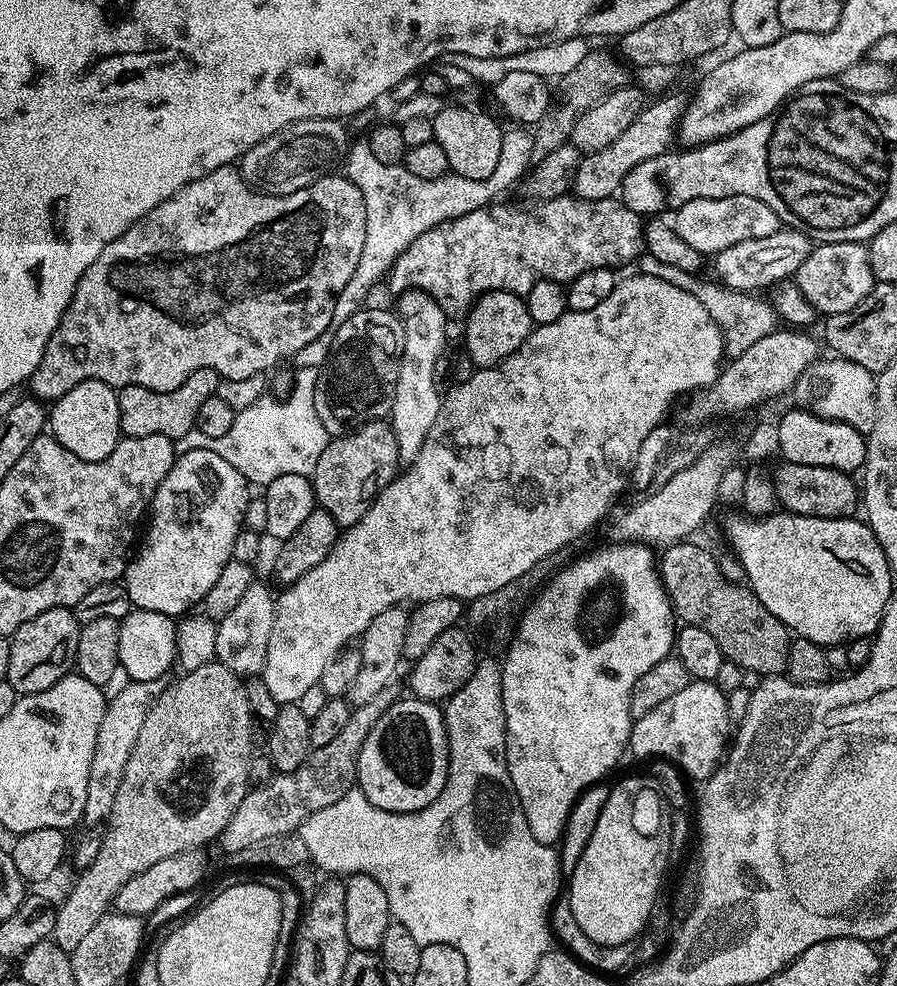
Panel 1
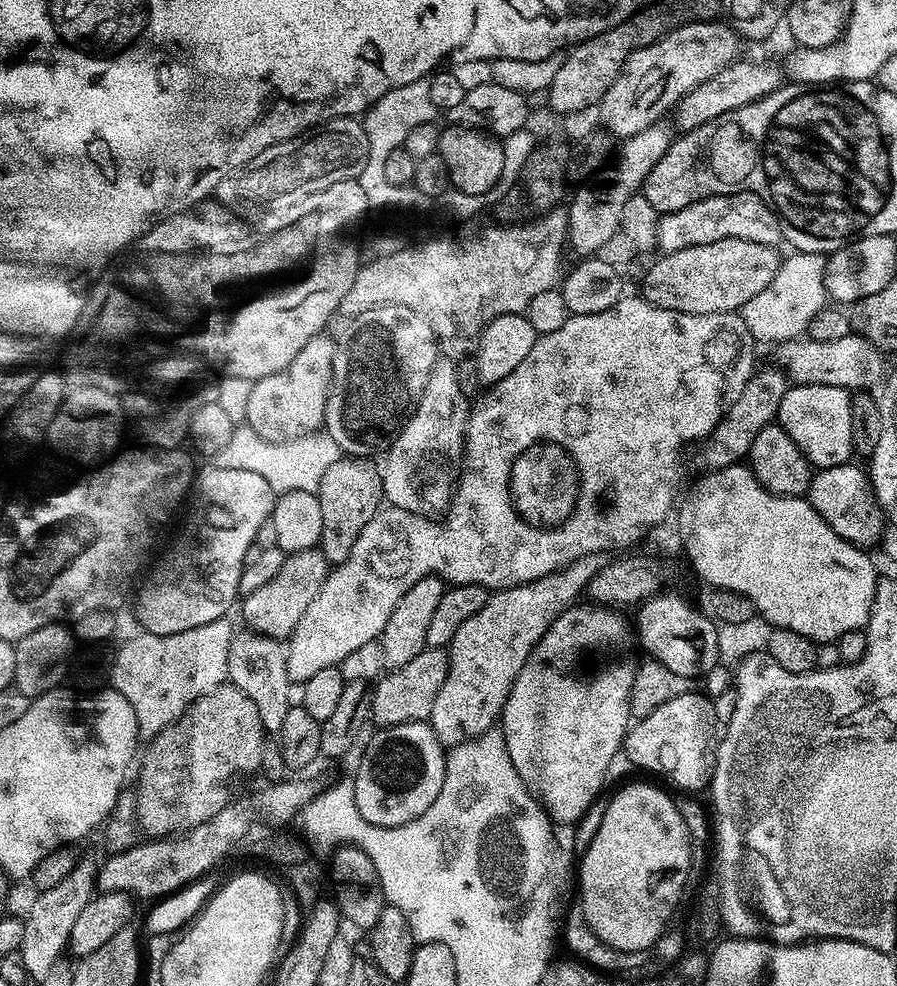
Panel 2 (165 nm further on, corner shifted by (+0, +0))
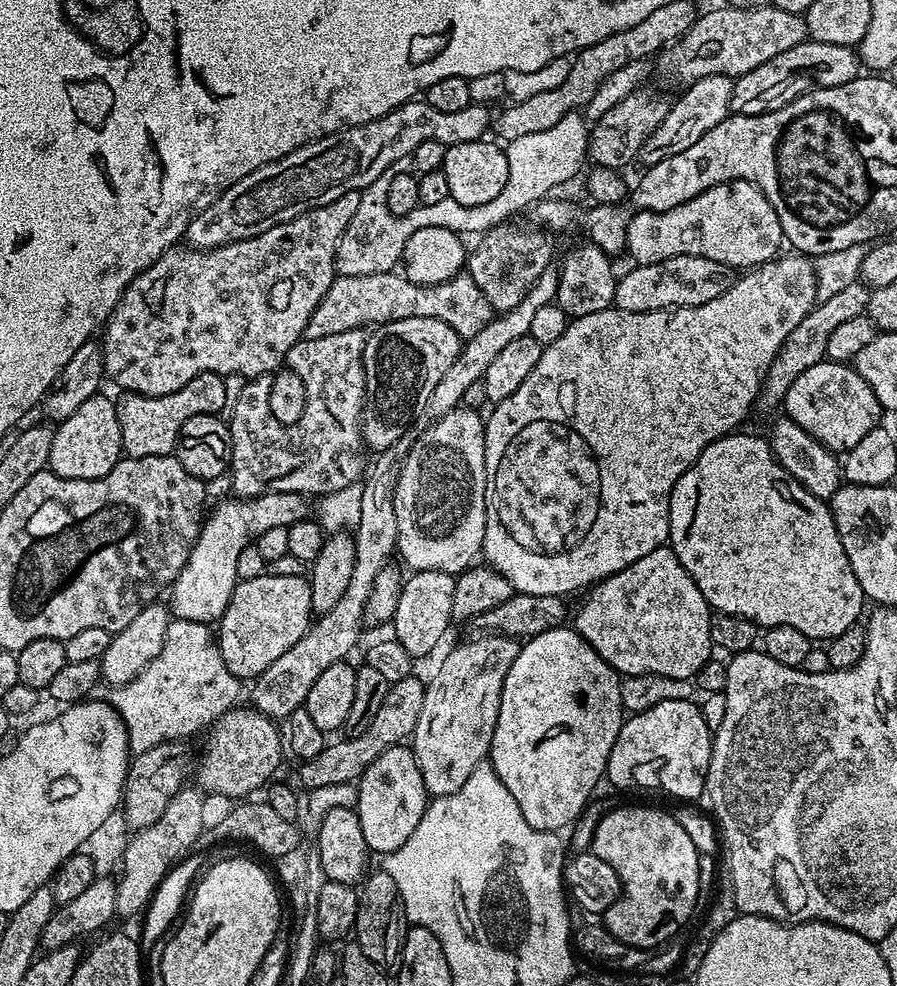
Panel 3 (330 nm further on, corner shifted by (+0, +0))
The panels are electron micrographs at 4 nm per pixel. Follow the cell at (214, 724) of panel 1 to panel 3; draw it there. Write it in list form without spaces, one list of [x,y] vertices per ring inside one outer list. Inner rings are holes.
[[[235,706],[229,709],[228,712],[222,713],[220,717],[216,721],[214,721],[210,727],[207,729],[208,737],[204,740],[204,753],[200,756],[200,781],[198,781],[199,787],[203,789],[205,793],[211,794],[213,792],[216,796],[240,796],[236,798],[248,798],[251,796],[248,796],[251,794],[251,792],[256,792],[265,787],[275,777],[277,774],[276,767],[280,764],[280,751],[283,753],[286,748],[285,741],[282,739],[282,732],[280,729],[280,732],[278,729],[276,729],[277,721],[273,719],[271,716],[264,716],[262,713],[257,712],[255,708],[251,706],[245,706],[245,708],[242,708],[242,706]]]

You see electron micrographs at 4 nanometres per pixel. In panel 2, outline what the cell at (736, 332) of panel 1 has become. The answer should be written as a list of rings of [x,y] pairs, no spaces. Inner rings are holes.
[[[795,251],[787,255],[785,265],[769,289],[762,290],[755,298],[743,304],[738,316],[755,343],[765,345],[779,339],[803,335],[807,323],[817,312],[827,307],[822,287],[826,254]]]

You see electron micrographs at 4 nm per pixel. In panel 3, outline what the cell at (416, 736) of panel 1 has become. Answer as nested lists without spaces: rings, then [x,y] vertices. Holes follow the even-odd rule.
[[[396,744],[378,754],[378,758],[374,758],[374,762],[370,762],[360,775],[354,792],[354,807],[358,822],[362,822],[362,835],[366,837],[369,849],[379,854],[398,850],[398,846],[414,834],[414,826],[422,822],[422,814],[429,803],[430,797],[422,782],[422,770],[418,770],[411,747],[404,744]]]

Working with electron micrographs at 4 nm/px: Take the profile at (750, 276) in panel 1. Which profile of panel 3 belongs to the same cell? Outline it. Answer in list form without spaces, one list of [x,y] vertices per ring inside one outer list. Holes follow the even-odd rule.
[[[675,256],[657,264],[636,264],[616,282],[613,305],[622,312],[659,312],[693,308],[718,298],[732,285],[733,269],[722,262],[697,256]]]

